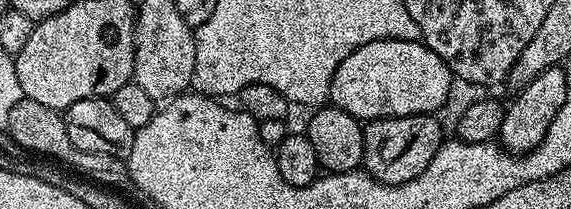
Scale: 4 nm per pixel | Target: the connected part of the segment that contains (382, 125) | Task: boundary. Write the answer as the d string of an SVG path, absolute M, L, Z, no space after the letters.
M434 115L390 116L363 124L362 171L382 184L404 184L421 174L442 146L445 133Z

